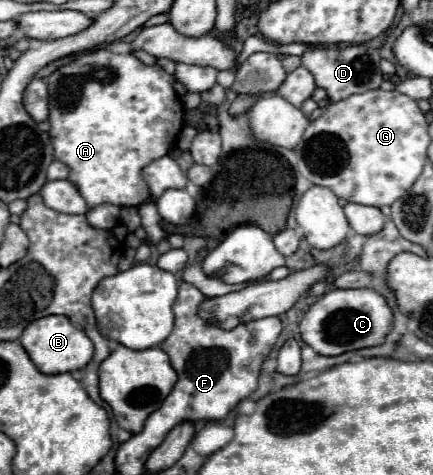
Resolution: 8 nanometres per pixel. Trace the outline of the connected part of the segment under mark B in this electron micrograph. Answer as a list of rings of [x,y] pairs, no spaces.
[[[44,316],[40,320],[30,322],[20,336],[20,344],[28,352],[36,368],[44,374],[62,374],[80,370],[90,362],[94,352],[90,338],[78,326],[74,326],[66,316]]]

